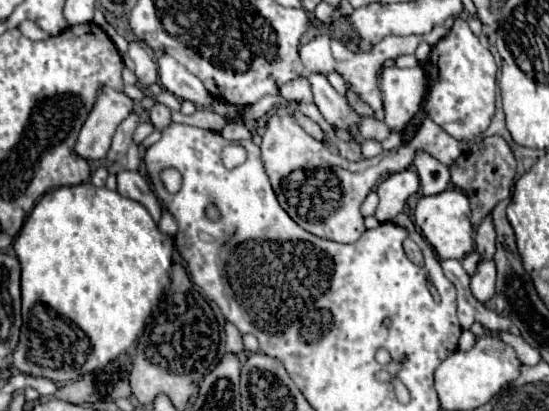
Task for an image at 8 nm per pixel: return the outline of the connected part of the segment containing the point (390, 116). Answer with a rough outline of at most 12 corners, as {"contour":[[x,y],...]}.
{"contour":[[422,67],[382,73],[384,121],[392,131],[420,109]]}

